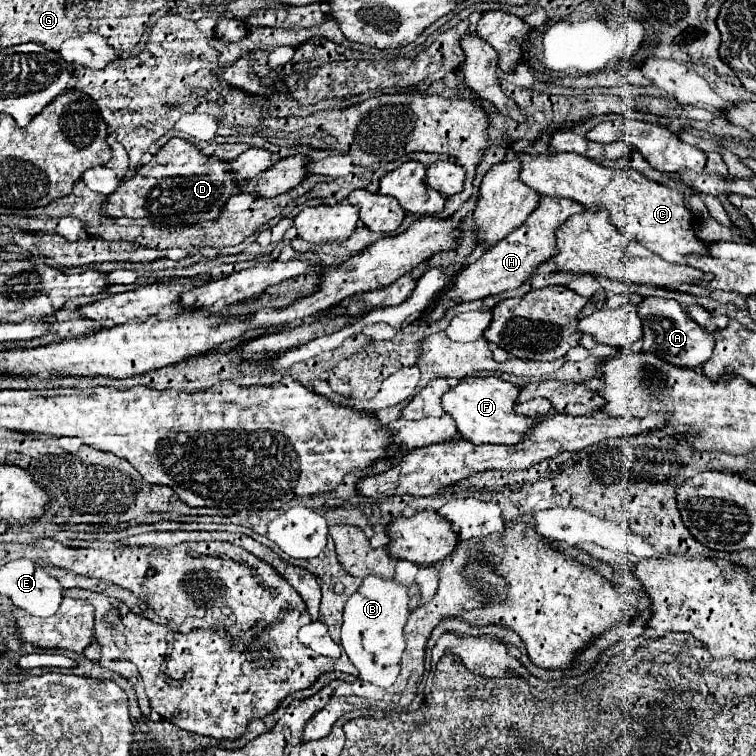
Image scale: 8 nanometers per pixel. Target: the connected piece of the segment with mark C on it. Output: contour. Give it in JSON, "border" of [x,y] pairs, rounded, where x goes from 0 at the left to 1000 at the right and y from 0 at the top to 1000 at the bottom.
{"border":[[[684,202],[689,210],[689,239],[694,245],[700,245],[702,250],[708,250],[716,258],[737,258],[737,261],[753,261],[763,269],[769,269],[771,274],[782,274],[784,279],[803,279],[808,295],[832,316],[843,316],[845,321],[851,321],[856,329],[861,329],[864,335],[869,335],[872,340],[877,340],[885,348],[898,348],[906,351],[906,340],[914,335],[922,337],[935,337],[935,321],[930,321],[922,313],[919,298],[922,290],[911,282],[911,276],[906,274],[903,258],[898,253],[890,253],[874,242],[858,239],[856,234],[851,234],[845,226],[840,224],[803,224],[771,205],[763,202],[729,202],[729,205],[697,205],[697,202]]]}

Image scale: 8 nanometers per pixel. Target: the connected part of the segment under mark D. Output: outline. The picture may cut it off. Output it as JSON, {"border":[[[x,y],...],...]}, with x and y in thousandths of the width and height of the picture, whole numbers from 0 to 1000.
{"border":[[[229,181],[197,213],[184,221],[179,234],[163,239],[149,258],[142,261],[136,282],[144,287],[197,290],[205,298],[261,298],[290,287],[303,261],[313,258],[316,242],[303,234],[306,218],[287,208],[274,208],[255,189]]]}

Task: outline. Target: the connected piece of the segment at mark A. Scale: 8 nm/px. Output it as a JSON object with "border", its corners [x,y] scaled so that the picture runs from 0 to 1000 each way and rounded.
{"border":[[[853,396],[845,403],[845,419],[851,422],[851,467],[864,467],[872,475],[890,480],[896,485],[925,488],[943,467],[946,448],[943,443],[925,433],[909,411],[890,396]]]}

